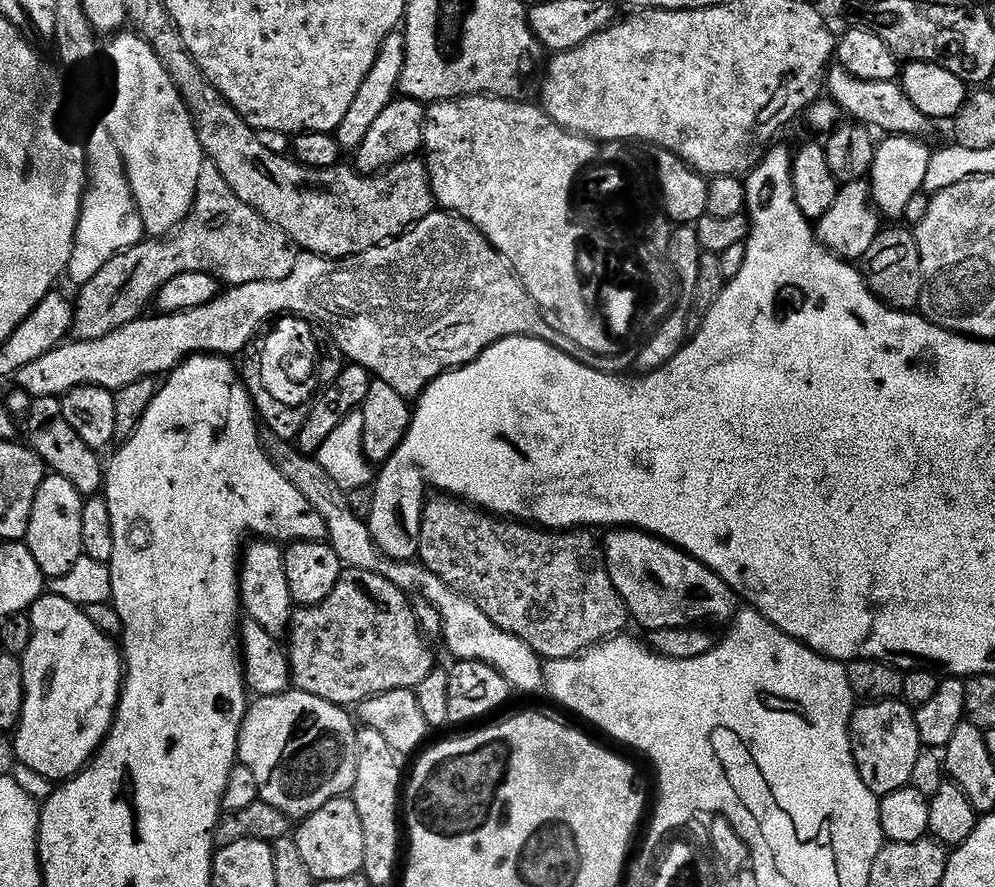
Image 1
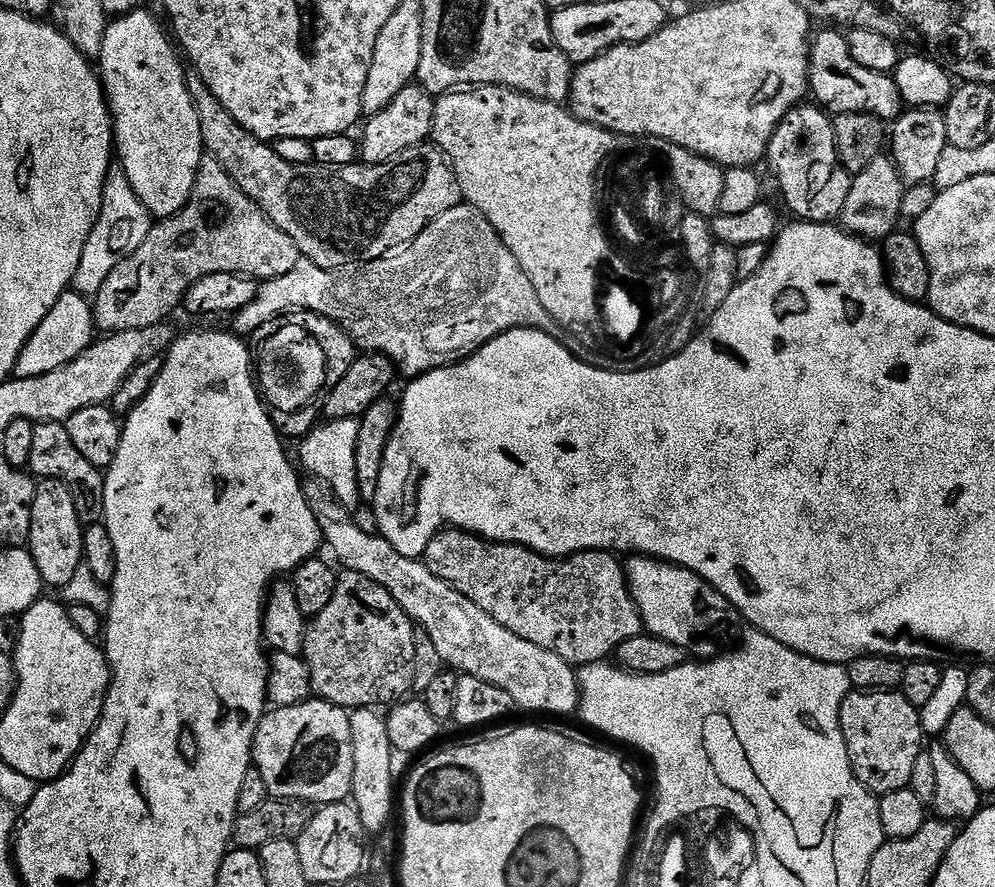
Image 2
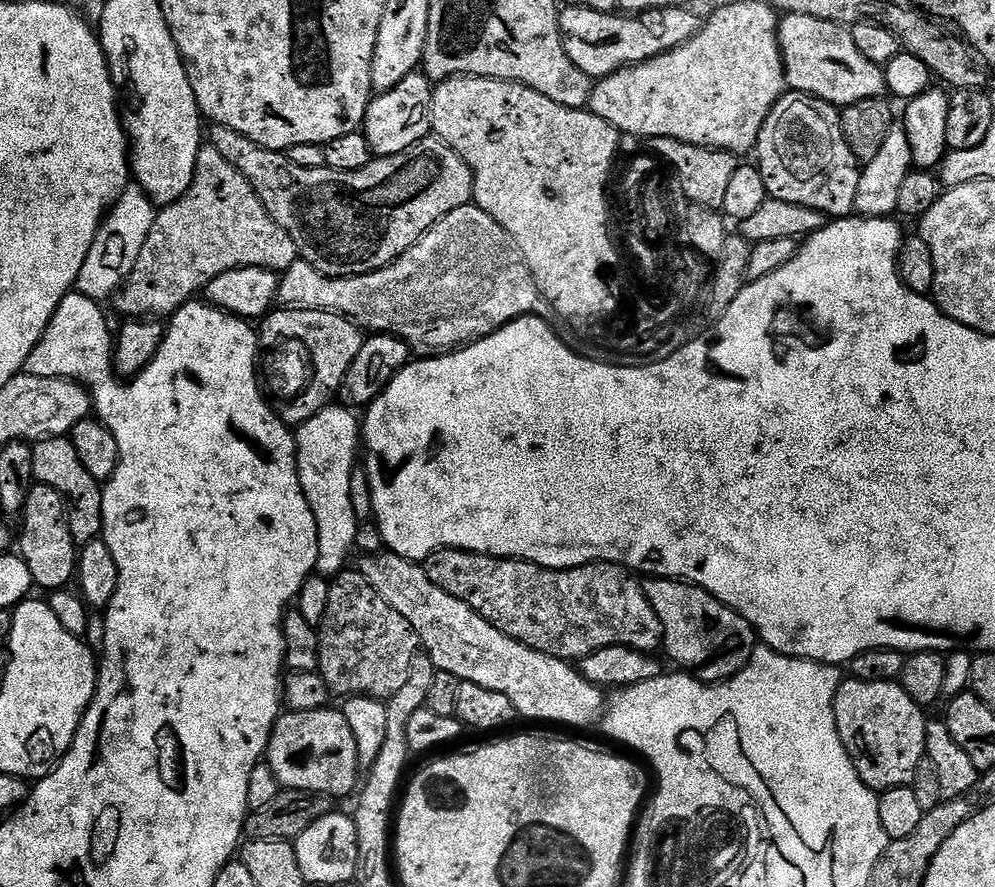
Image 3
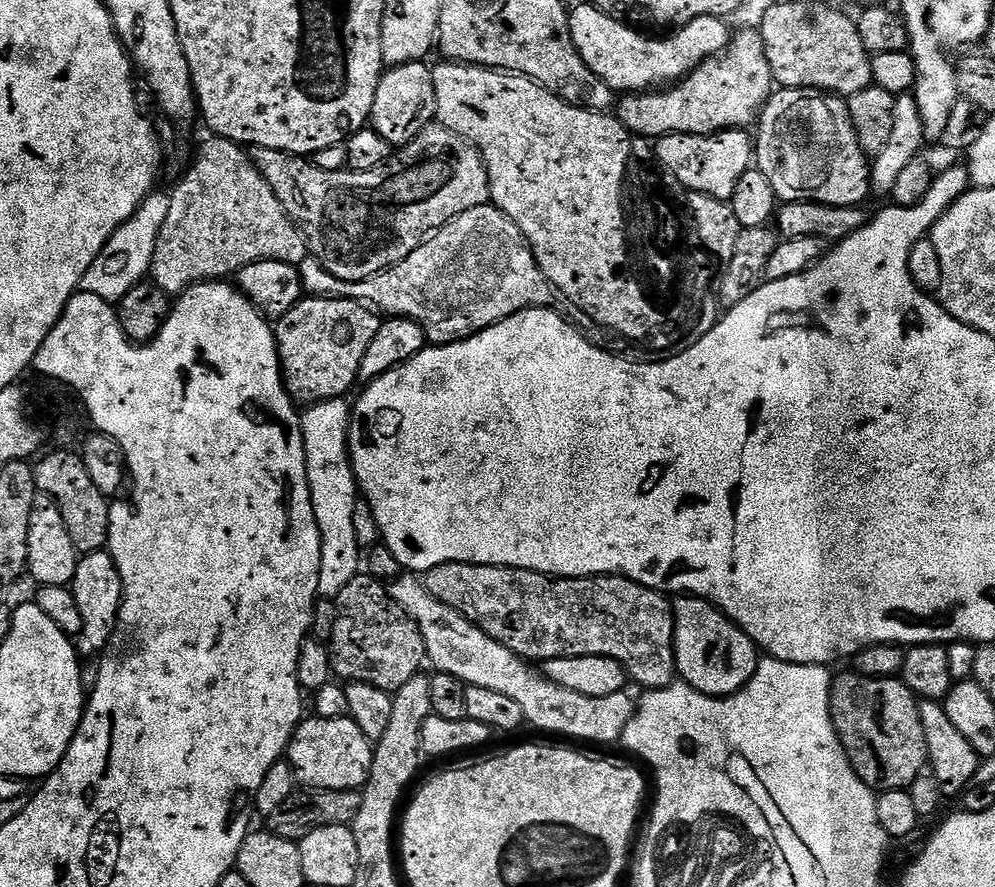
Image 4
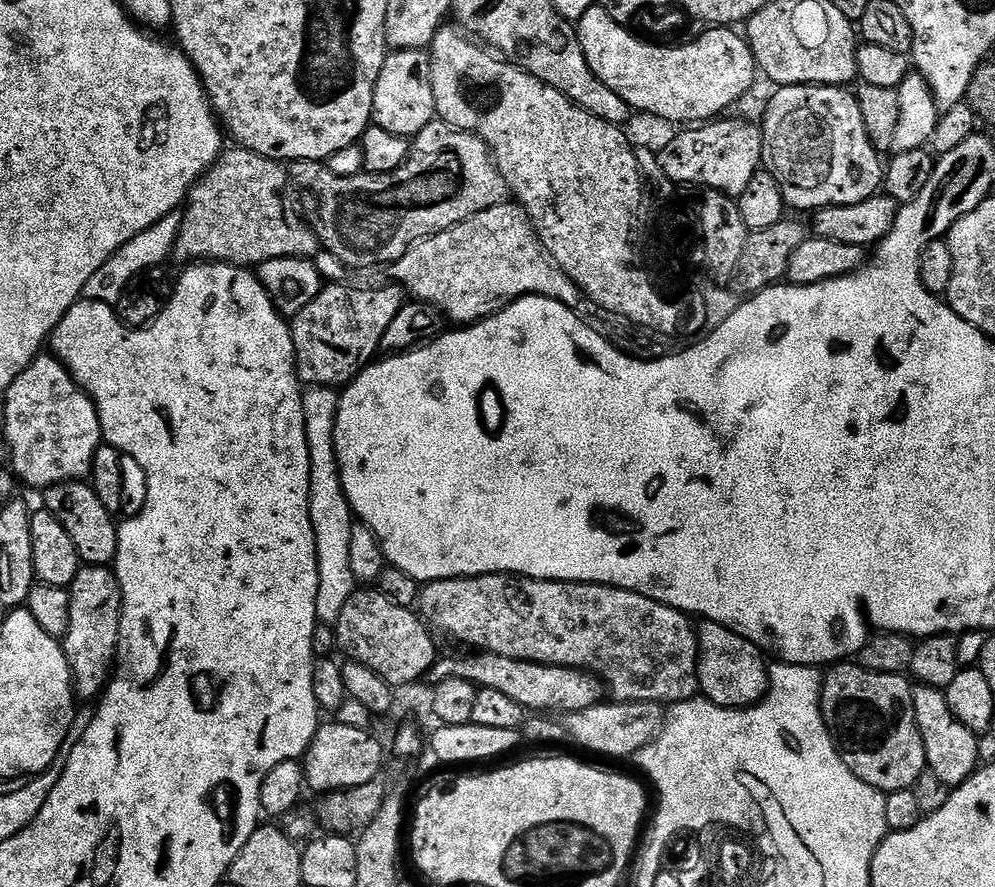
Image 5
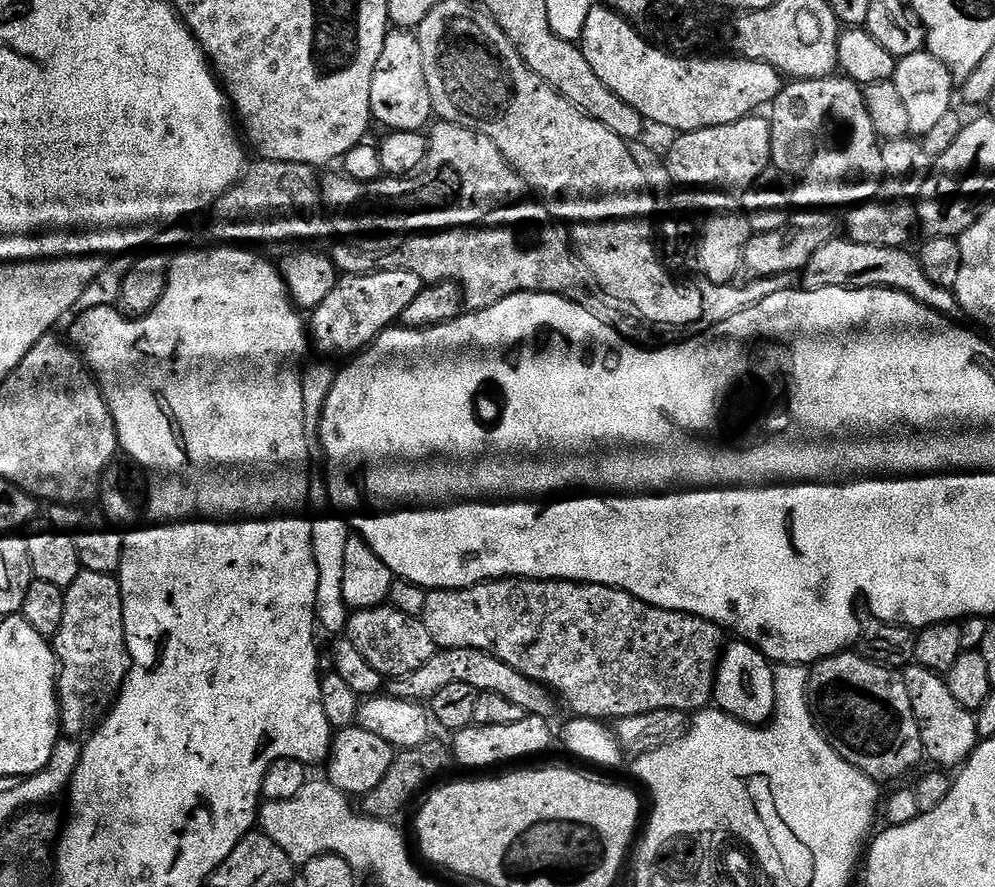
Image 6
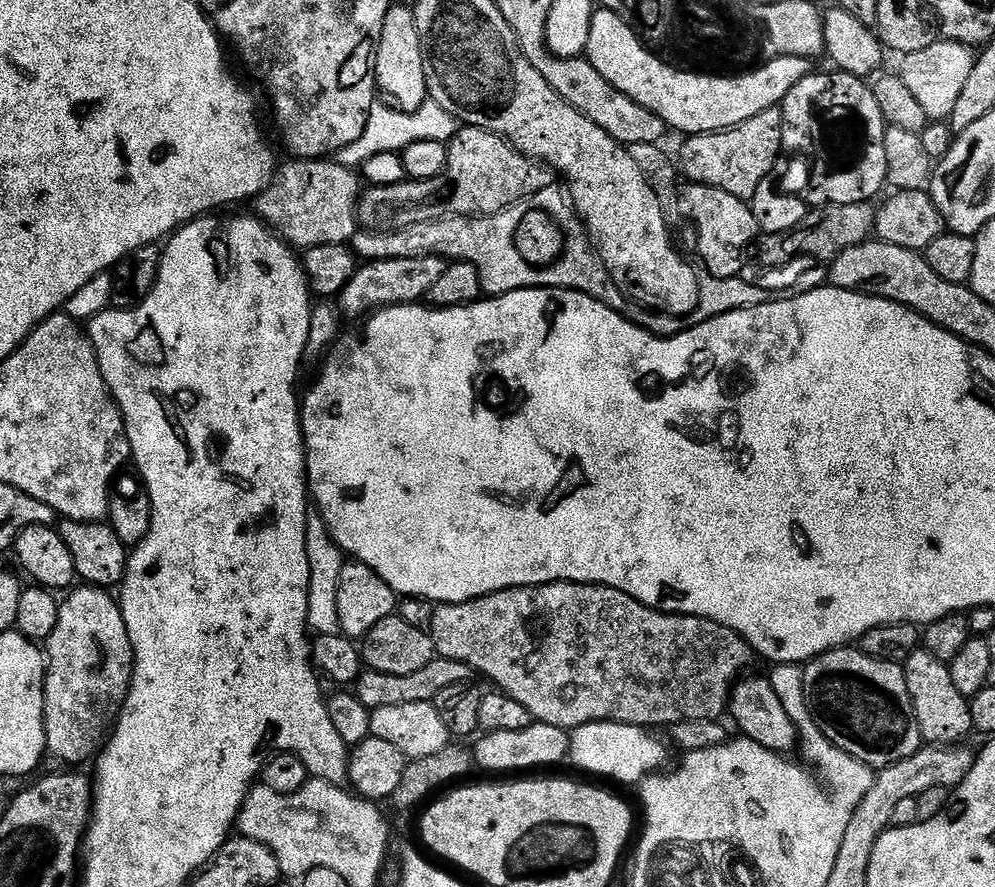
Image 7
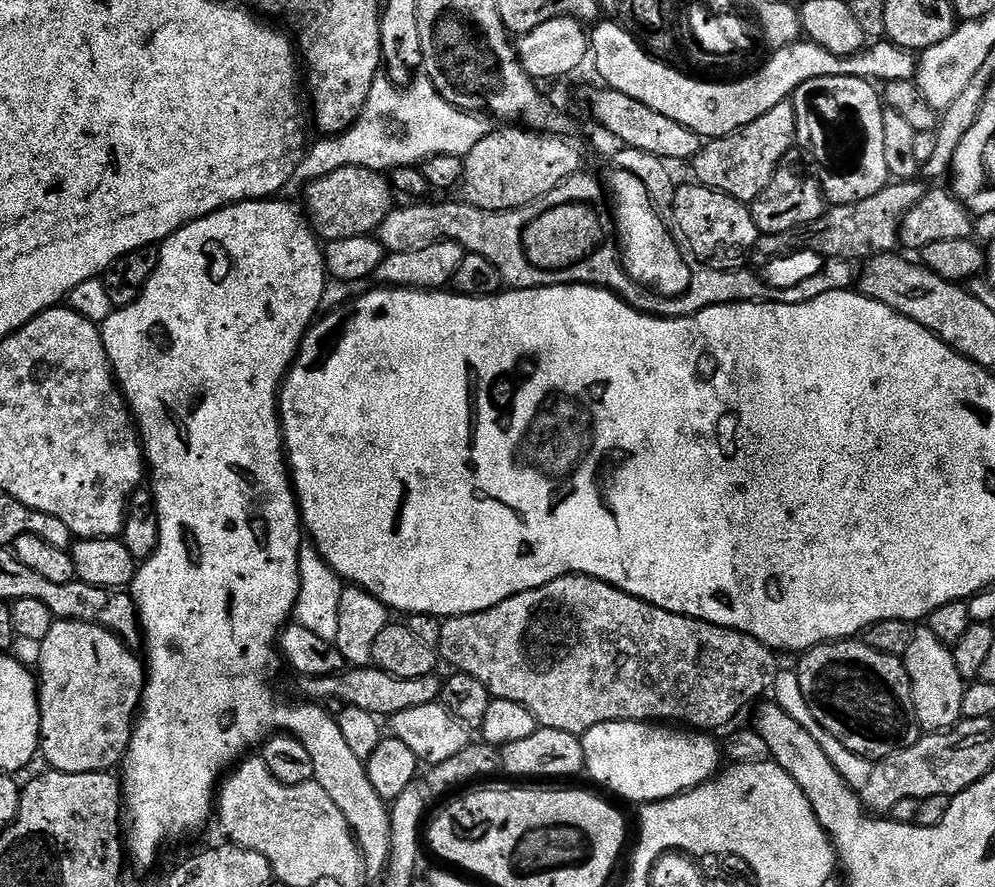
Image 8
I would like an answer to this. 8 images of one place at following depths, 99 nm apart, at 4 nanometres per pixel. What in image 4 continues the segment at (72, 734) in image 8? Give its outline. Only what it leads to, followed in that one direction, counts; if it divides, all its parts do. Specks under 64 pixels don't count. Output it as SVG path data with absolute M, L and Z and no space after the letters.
M107 550L103 552L83 553L76 561L76 573L71 582L74 602L78 602L78 611L82 618L78 637L78 651L81 657L95 657L107 648L112 632L116 629L116 619L120 613L120 603L124 587L118 574L118 566Z

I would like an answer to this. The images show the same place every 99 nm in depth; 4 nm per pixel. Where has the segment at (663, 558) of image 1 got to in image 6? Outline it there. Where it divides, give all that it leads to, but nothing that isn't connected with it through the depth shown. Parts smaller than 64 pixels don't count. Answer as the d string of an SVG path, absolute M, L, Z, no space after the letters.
M732 643L725 647L716 668L716 685L712 691L715 707L743 724L763 726L776 712L776 673L770 661L752 644Z

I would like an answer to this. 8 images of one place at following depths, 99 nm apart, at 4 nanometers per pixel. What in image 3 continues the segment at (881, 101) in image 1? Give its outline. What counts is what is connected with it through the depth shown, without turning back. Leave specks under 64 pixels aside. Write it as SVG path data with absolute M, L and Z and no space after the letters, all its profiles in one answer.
M785 15L780 21L780 53L784 56L784 79L793 92L817 96L837 106L883 97L884 69L870 62L854 46L851 31L822 18Z

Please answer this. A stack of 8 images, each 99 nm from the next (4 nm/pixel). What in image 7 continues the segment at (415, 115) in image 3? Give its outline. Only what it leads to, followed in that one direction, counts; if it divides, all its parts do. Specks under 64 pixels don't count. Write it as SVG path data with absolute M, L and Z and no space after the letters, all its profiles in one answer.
M400 2L393 3L392 9L386 14L386 22L382 22L382 34L376 47L376 90L379 103L386 105L390 110L399 112L413 112L423 104L429 103L428 87L426 86L426 66L422 62L422 38L418 34L418 22L415 11Z

